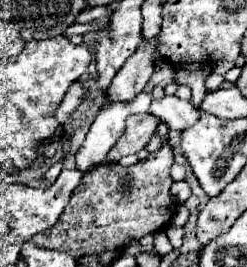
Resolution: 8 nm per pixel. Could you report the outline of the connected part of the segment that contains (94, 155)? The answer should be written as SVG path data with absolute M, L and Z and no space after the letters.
M139 93L137 99L131 101L129 105L117 103L107 109L101 109L101 113L97 113L97 117L85 137L85 143L79 147L79 151L75 155L77 169L81 169L85 173L85 171L105 163L105 155L111 151L111 147L117 143L117 139L125 131L127 115L147 111L151 105L151 99L153 99L151 93Z

